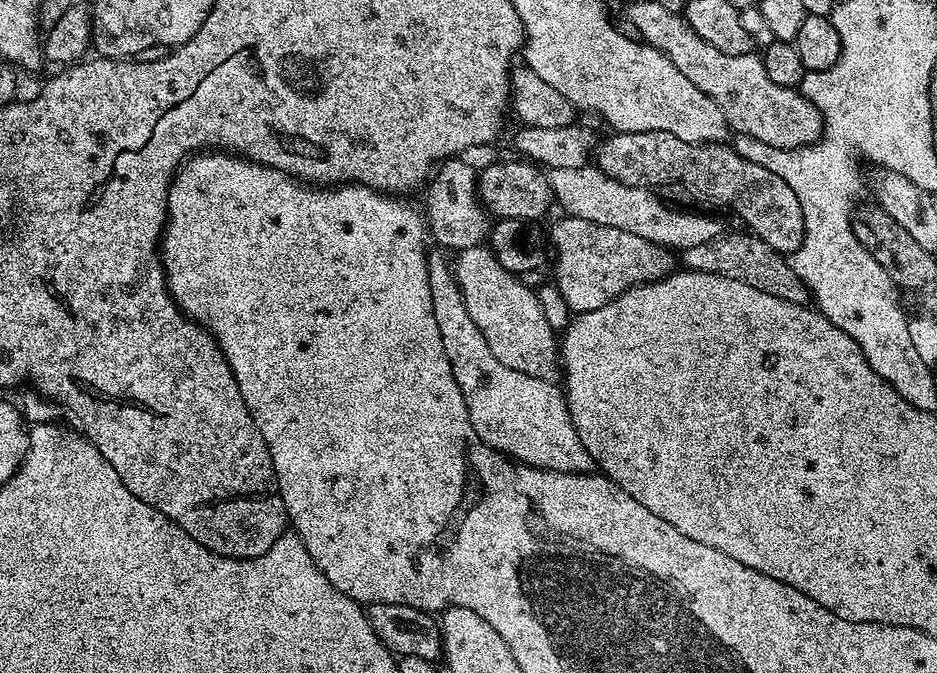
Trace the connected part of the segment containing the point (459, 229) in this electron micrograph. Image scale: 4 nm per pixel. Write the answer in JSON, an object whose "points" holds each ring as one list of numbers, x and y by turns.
{"points":[[449,158,431,173,427,181,428,212,426,228,444,250,474,248,485,243,490,234,490,216,478,199,478,172,464,158]]}

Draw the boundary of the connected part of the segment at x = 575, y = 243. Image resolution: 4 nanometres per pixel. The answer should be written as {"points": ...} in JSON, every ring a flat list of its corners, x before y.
{"points":[[561,215,561,220,552,228,550,248,556,251,556,288,573,313,579,314,598,310,603,304,615,300,617,296,635,288,637,284,652,284,656,280,663,280,665,276,672,275,677,267,678,260,668,248,647,241,626,230,615,229,612,226,596,225,583,218]]}

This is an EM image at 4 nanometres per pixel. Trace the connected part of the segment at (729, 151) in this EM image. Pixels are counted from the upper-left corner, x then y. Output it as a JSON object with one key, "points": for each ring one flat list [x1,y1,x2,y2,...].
{"points":[[617,131,615,134,612,134,612,137,609,138,608,141,605,142,604,145,601,143,599,145,600,148,600,161,598,161,598,167,605,174,610,176,613,179,620,180,626,186,634,186,634,187,642,187,649,188,651,190,659,189,659,184,668,184,672,182,672,180,676,176,680,176,677,181,677,185,683,186,684,188,688,187,690,191,697,192,698,195,701,196,704,200,709,200,712,204,725,204,726,207,729,208,732,212,737,212,738,215,744,219,743,227,747,229,747,231,751,232,752,235,758,237,760,240,764,240,768,245,772,247,775,252,781,254,791,254,795,252,796,248,799,246,801,239,804,236,804,226,803,226,803,214,800,203,798,202,798,198,794,194,794,190,790,190,790,186,787,184,783,178,776,175,775,171,772,171,769,167,763,168,760,164,755,164,752,160,743,160,742,157,739,156,738,153,735,152,732,148,727,148,727,143,717,142,717,143,704,143,702,145,699,144,687,144,684,141,680,141,677,137,670,133,666,132,619,132]]}

